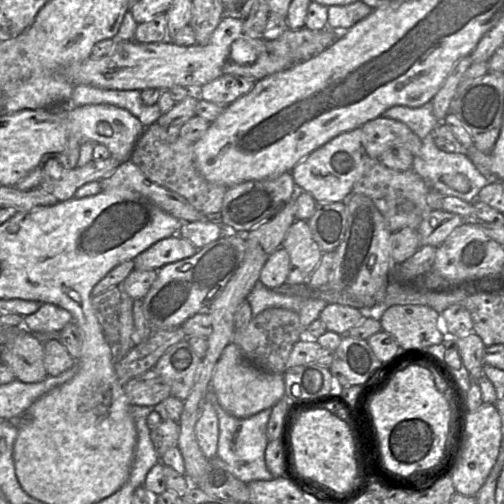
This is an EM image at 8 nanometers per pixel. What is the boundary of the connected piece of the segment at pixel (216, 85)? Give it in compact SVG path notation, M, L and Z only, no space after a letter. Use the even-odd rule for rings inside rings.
M223 75L202 86L199 99L215 104L230 105L247 94L254 86L253 79L238 75Z

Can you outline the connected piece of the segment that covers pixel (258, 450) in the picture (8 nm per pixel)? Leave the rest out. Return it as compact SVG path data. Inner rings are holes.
M210 389L206 400L215 408L219 421L217 457L225 462L231 473L243 483L272 480L273 475L265 463L265 450L268 444L267 424L272 409L267 408L251 417L240 419L228 414L220 406L216 394Z

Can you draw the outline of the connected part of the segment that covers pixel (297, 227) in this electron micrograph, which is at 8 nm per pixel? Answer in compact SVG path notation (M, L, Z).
M295 220L284 238L282 247L290 256L290 271L286 285L307 284L307 280L318 266L323 252L314 240L306 220Z

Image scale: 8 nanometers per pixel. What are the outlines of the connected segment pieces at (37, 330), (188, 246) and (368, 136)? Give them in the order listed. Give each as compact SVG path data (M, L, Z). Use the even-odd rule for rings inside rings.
M42 303L39 309L23 318L23 326L39 337L56 337L71 320L72 314L55 304Z
M179 234L161 239L134 258L134 269L159 270L166 264L192 257L199 249Z
M379 116L362 125L361 130L364 154L371 158L379 159L392 146L404 147L413 157L420 152L422 139L398 120Z

